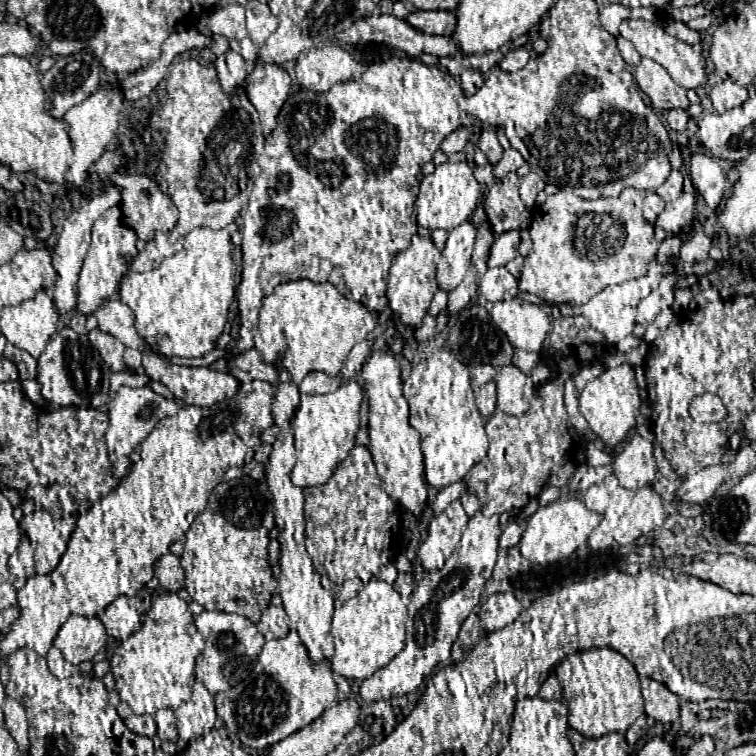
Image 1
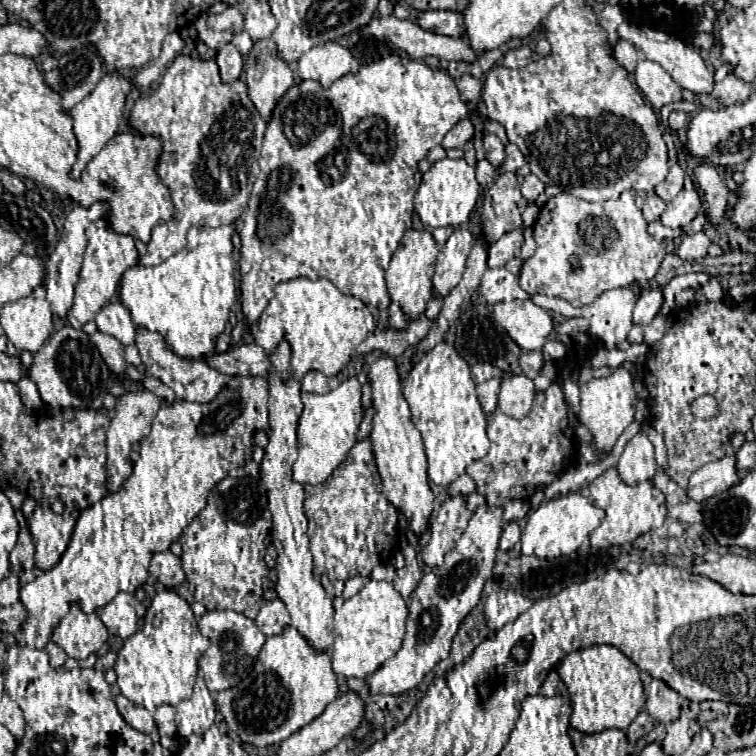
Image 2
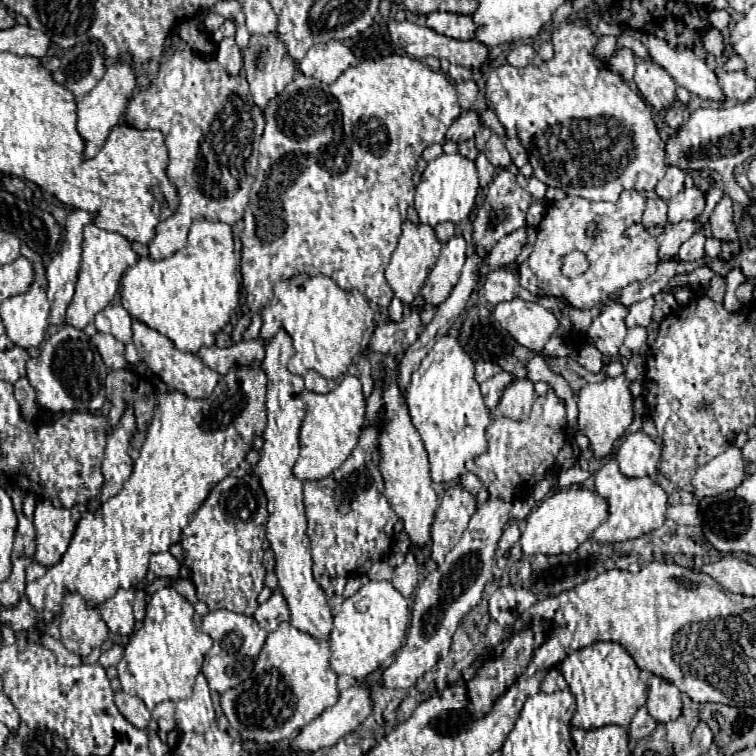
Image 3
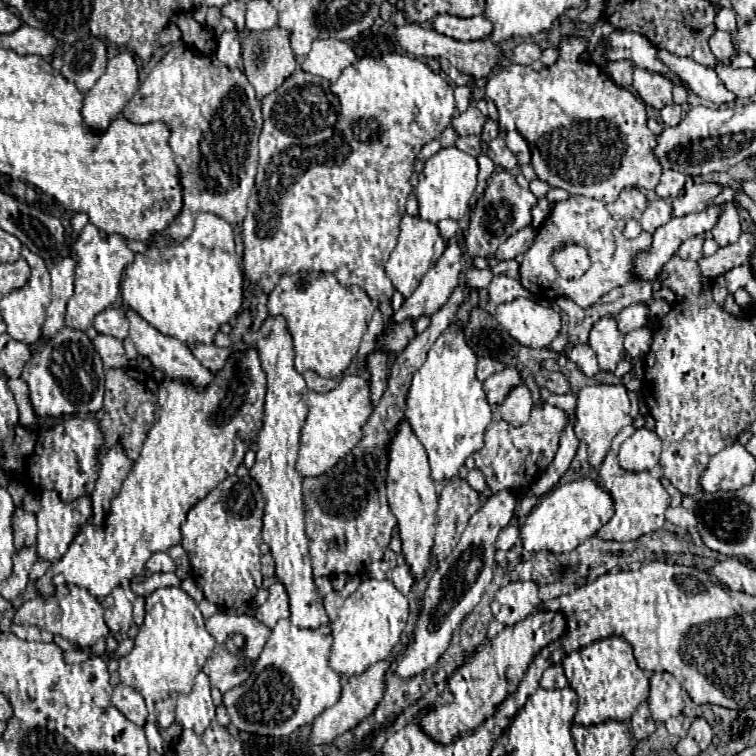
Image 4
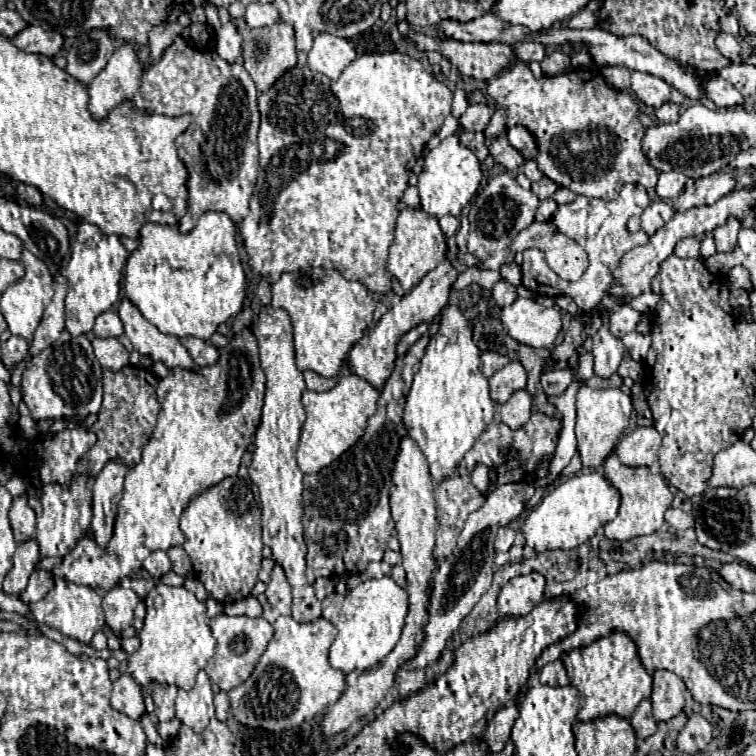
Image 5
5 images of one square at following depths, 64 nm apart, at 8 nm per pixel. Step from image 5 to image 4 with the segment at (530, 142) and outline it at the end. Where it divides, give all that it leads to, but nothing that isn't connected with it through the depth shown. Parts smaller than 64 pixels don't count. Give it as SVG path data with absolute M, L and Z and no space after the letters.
M518 130L506 134L506 144L516 154L516 158L518 158L520 164L530 164L530 148L528 148L528 142L524 140L524 136Z

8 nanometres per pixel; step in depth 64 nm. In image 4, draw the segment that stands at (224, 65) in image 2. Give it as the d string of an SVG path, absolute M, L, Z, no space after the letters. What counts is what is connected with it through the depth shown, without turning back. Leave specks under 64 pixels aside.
M236 30L220 34L216 54L218 54L218 60L224 62L228 68L238 66L238 62L240 62L240 36Z

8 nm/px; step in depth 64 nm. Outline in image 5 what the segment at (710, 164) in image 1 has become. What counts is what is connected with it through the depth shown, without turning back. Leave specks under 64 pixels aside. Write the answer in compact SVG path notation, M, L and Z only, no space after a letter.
M730 218L724 226L718 226L714 230L714 240L716 240L718 252L730 252L736 246L738 230L740 230L740 222L736 222L736 218Z

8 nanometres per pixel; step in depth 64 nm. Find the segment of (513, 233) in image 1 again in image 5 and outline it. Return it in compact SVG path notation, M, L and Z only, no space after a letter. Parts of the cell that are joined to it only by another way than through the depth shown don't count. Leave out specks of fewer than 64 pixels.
M552 222L530 224L512 240L510 248L512 252L524 252L526 248L542 250L546 260L552 262L552 270L564 280L578 280L588 266L584 248L566 234L558 232Z

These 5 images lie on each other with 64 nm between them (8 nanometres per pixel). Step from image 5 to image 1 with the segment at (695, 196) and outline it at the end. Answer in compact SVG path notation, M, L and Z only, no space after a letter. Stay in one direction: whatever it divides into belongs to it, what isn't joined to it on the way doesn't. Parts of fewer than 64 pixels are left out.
M682 192L674 202L666 204L664 212L656 220L656 226L668 232L680 232L684 226L688 226L694 220L694 206L696 206L694 194Z

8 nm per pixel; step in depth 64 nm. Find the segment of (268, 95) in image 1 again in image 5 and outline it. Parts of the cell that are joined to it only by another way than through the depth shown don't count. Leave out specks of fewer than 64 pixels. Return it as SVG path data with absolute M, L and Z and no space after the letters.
M278 20L272 26L262 28L246 28L244 42L242 42L242 58L248 74L256 82L258 90L268 90L284 70L296 66L296 44L294 44L294 30L290 24Z

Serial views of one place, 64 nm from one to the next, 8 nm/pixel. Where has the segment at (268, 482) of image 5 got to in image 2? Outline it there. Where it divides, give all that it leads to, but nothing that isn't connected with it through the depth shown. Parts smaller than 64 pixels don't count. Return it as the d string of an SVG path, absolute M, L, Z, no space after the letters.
M280 340L276 350L270 354L268 384L270 384L270 400L268 400L270 430L268 430L268 446L264 448L264 460L260 462L260 478L268 488L268 508L272 512L270 534L272 534L272 544L278 552L276 560L278 582L274 590L278 592L278 598L286 604L288 614L292 618L292 626L316 650L328 650L332 644L334 608L320 580L312 574L312 554L308 548L306 516L304 516L304 488L302 484L292 480L292 464L296 462L298 456L296 428L304 404L300 400L302 382L290 374L290 344L286 340Z

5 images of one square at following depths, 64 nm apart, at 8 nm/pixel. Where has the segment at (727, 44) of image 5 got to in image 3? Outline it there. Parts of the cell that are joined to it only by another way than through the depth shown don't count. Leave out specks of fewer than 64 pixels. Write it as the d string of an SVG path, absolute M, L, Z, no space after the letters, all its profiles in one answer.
M710 28L710 30L708 30L704 36L702 36L702 42L704 42L706 50L708 50L712 56L720 58L720 56L724 54L726 44L724 44L724 36L722 36L722 32L720 32L720 30Z

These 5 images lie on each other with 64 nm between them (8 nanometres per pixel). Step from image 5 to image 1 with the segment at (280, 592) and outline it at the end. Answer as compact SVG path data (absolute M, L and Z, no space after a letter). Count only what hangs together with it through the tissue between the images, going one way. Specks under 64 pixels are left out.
M270 604L270 606L262 612L260 620L256 622L256 628L262 632L262 636L264 636L266 640L284 638L284 636L290 632L290 628L288 628L288 616L286 616L284 608Z

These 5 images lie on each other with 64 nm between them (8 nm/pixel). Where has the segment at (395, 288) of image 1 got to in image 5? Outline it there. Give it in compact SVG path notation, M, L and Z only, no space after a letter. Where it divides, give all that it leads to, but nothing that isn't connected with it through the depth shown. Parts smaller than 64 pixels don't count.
M402 208L398 218L396 218L396 232L394 232L394 242L388 252L388 262L386 268L392 276L396 276L402 284L402 288L408 292L412 286L416 286L430 270L438 266L438 262L444 260L446 256L446 236L438 224L438 220L430 214L426 214L420 208Z

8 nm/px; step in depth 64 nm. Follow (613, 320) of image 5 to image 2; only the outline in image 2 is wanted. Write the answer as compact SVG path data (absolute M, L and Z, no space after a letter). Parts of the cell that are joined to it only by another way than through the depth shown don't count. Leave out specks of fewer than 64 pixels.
M662 288L660 290L650 290L648 294L640 296L636 300L636 306L634 306L634 312L632 312L632 322L640 324L640 326L648 326L656 318L662 302L664 302Z

